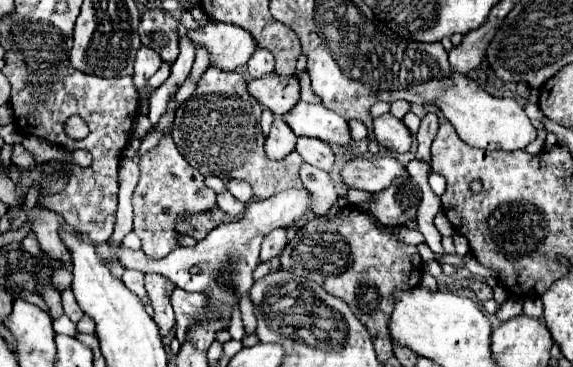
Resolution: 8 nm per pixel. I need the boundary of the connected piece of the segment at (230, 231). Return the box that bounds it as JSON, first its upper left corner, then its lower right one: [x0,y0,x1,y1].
[97,190,313,334]

